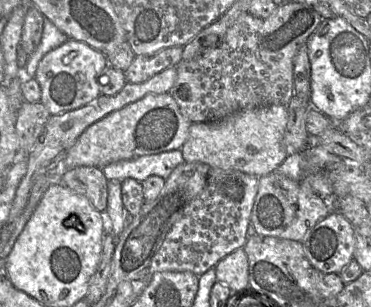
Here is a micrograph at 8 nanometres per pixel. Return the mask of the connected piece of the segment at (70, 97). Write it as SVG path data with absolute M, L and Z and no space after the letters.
M68 39L40 60L35 78L41 87L40 102L51 115L78 109L100 94L99 76L109 65L107 57L82 41Z

